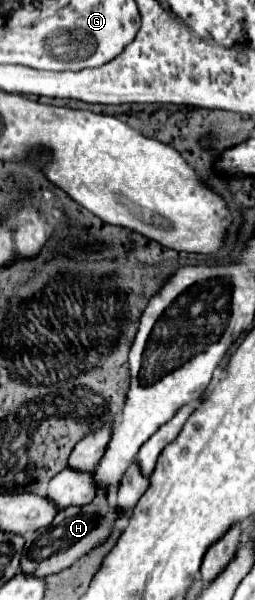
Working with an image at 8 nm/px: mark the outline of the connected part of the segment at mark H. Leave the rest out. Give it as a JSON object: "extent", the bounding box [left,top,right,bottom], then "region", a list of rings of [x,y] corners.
{"extent":[20,492,118,578],"region":[[[102,492],[82,508],[66,508],[58,512],[52,524],[46,526],[40,532],[40,536],[32,542],[32,546],[28,546],[22,552],[22,558],[20,558],[22,572],[26,576],[34,574],[38,578],[46,578],[50,574],[62,572],[64,568],[72,566],[80,556],[84,556],[88,550],[102,544],[108,538],[116,518],[118,518],[118,512],[112,506],[108,506],[108,498]]]}

